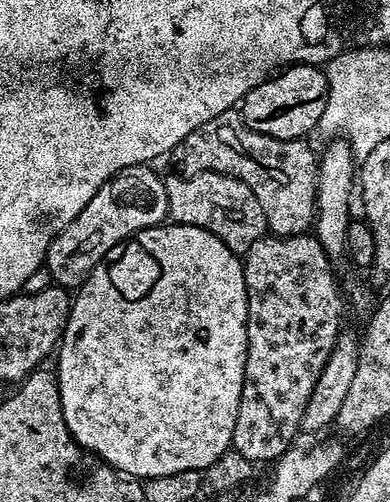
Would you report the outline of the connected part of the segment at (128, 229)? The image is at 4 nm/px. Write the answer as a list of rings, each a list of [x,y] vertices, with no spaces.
[[[135,164],[132,168],[124,168],[116,176],[111,176],[100,187],[98,194],[94,194],[94,198],[90,198],[90,202],[86,202],[82,214],[78,214],[78,218],[74,218],[74,222],[70,222],[70,226],[66,226],[66,230],[62,230],[52,239],[52,245],[48,247],[46,267],[59,287],[69,290],[79,289],[80,285],[88,279],[89,274],[98,267],[100,259],[111,248],[118,246],[136,232],[155,228],[168,220],[168,203],[166,202],[164,182],[161,173],[156,173],[154,169],[155,167],[152,166]]]

